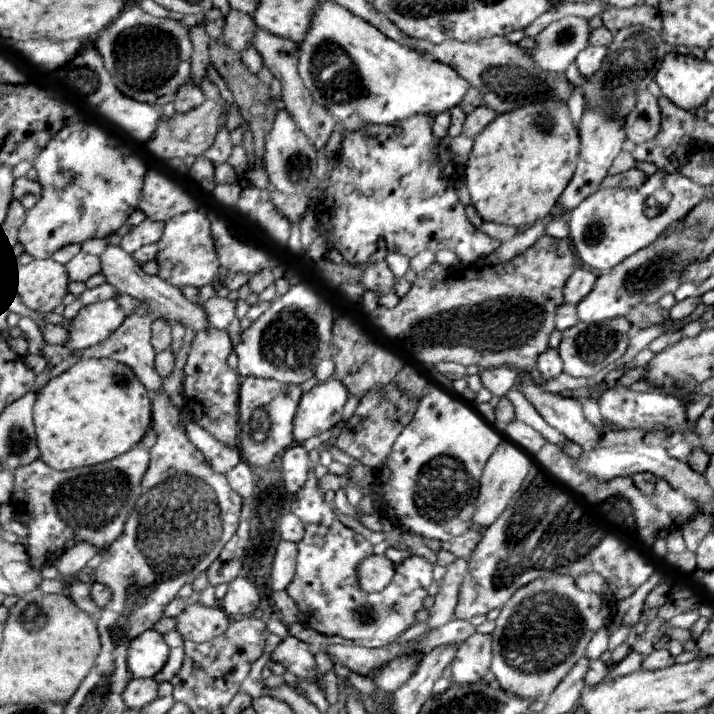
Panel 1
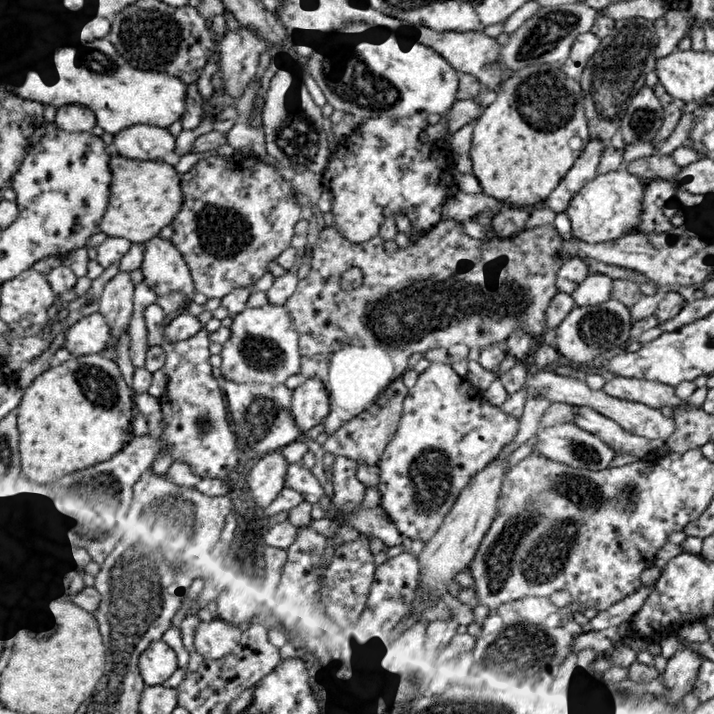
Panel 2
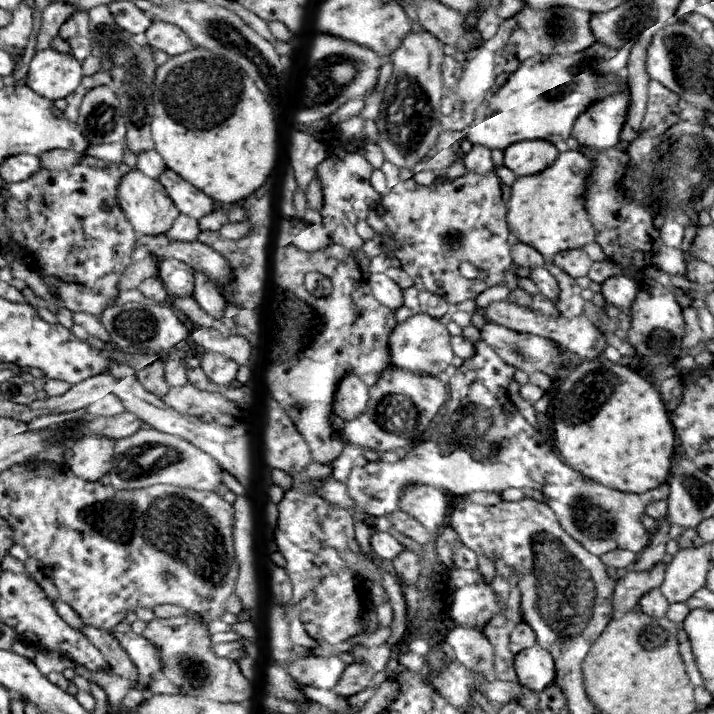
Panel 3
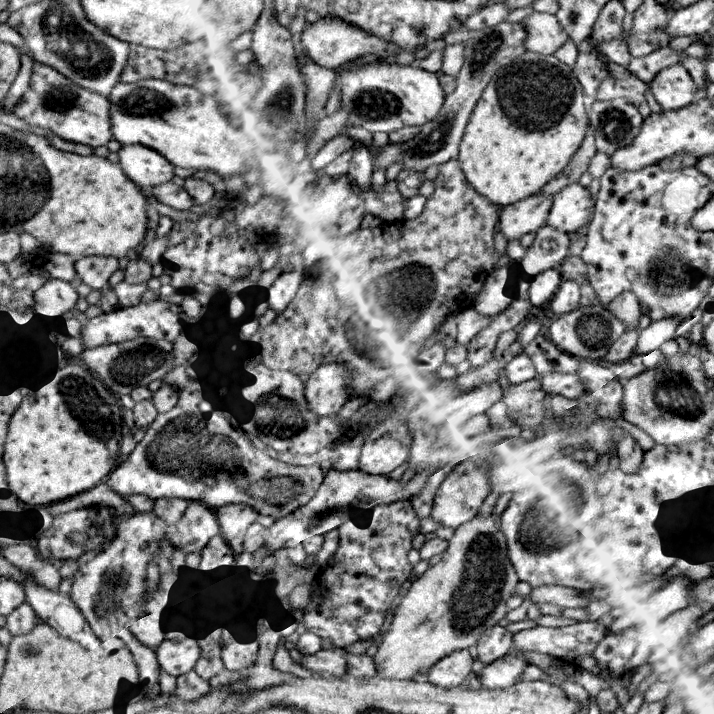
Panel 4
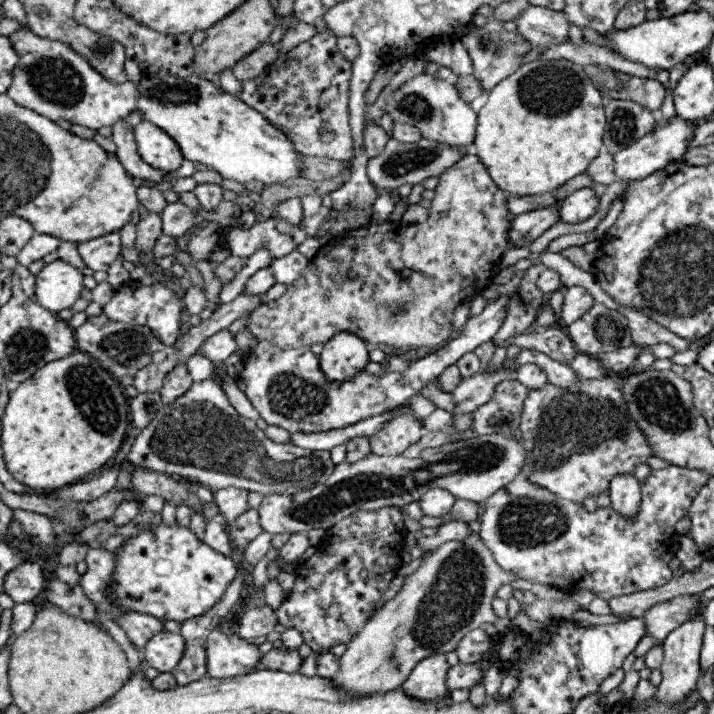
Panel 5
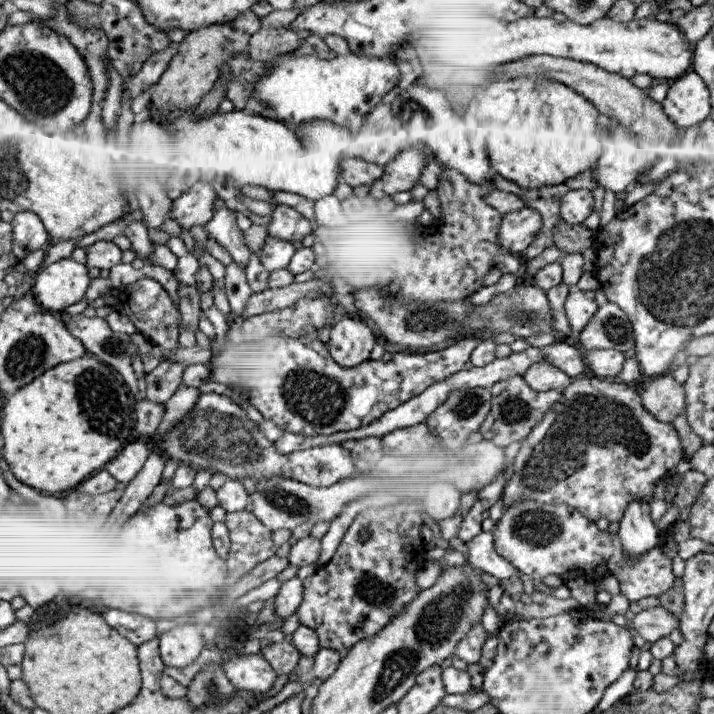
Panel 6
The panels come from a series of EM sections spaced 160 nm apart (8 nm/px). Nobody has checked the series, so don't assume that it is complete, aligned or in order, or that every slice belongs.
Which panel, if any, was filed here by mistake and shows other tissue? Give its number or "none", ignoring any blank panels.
none

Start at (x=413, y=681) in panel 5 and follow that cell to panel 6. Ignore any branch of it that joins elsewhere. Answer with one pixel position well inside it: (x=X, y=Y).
(x=428, y=692)

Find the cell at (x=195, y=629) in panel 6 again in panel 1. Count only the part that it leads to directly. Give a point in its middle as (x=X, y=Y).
(x=149, y=653)

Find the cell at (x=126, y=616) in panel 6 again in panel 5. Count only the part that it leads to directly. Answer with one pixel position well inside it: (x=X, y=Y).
(x=141, y=628)

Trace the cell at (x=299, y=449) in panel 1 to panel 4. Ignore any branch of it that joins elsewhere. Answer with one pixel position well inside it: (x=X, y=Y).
(x=235, y=520)

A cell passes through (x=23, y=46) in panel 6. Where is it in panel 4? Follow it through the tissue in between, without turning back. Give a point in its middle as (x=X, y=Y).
(x=77, y=115)

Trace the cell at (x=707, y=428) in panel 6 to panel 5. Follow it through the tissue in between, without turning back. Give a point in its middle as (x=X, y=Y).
(x=705, y=388)

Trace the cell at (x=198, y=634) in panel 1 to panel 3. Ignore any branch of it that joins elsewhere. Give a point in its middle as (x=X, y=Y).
(x=471, y=648)

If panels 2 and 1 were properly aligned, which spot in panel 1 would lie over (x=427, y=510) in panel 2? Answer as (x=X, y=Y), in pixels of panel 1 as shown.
(x=441, y=503)

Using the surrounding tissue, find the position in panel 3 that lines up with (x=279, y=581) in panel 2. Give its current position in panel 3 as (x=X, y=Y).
(x=395, y=588)

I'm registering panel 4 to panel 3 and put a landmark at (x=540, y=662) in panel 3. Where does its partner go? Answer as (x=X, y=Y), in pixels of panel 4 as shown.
(x=168, y=655)

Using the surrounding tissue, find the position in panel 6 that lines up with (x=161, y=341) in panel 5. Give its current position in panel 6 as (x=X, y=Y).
(x=171, y=341)

